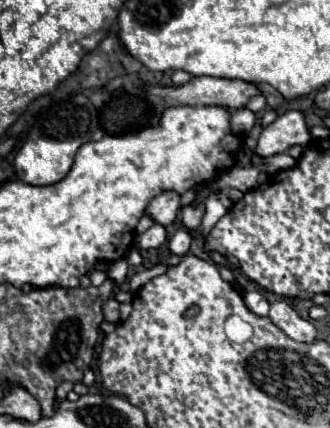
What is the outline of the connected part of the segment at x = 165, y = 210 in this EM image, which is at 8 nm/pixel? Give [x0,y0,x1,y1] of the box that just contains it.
[145,192,181,226]

